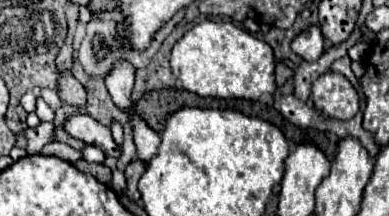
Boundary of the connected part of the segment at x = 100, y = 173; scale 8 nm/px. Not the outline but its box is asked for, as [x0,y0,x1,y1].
[76,160,112,186]

